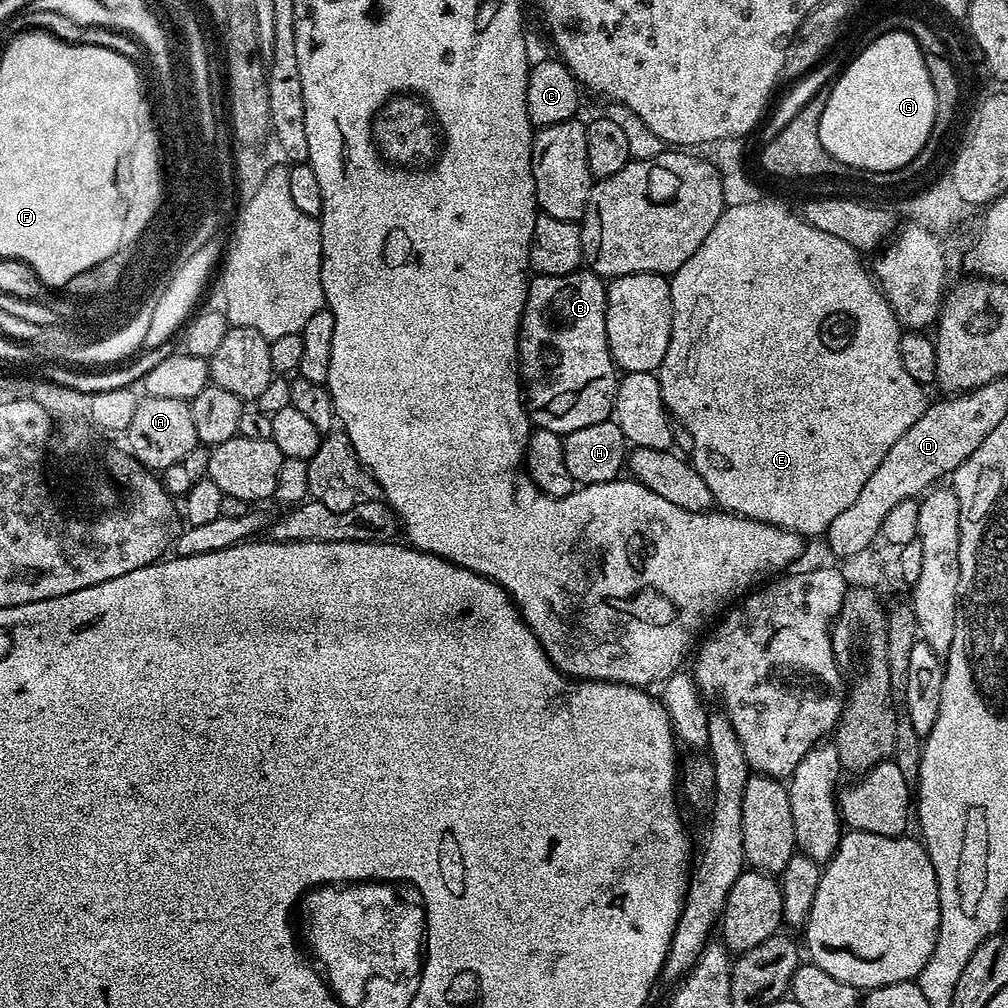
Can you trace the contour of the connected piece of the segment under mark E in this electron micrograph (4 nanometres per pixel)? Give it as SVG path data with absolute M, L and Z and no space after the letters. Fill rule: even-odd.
M763 198L743 206L725 207L718 222L714 222L714 230L706 234L706 242L702 242L702 246L698 246L698 250L694 250L686 262L682 262L678 271L671 273L672 329L670 342L666 346L666 358L662 358L658 369L660 397L678 423L690 430L694 438L690 463L698 474L702 474L702 482L706 482L713 501L723 511L763 524L773 524L805 538L823 537L834 518L838 518L846 506L854 506L858 494L862 494L862 486L866 486L866 478L878 470L882 458L890 454L890 446L894 446L894 442L898 442L898 438L902 438L902 434L906 434L906 430L910 430L910 426L914 426L914 422L918 422L918 418L922 418L928 409L930 397L924 393L927 392L925 385L914 382L914 378L906 374L906 366L902 366L901 322L869 265L867 268L860 260L863 260L861 253L842 242L842 238L834 238L834 234L826 234L818 230L818 226L810 226L799 211L791 212L786 205ZM835 312L852 312L852 320L856 323L852 341L837 352L820 341L820 327L824 319Z

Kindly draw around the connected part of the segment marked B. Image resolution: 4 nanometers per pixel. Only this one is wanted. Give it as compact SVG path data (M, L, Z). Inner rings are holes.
M577 270L570 274L557 276L533 275L528 282L528 293L520 319L520 379L523 381L522 392L526 397L528 415L536 428L545 428L551 432L567 434L574 430L582 430L582 426L594 426L598 422L609 419L613 415L616 403L616 385L618 383L618 369L612 362L612 355L608 349L606 338L606 306L608 294L606 284L601 277L591 270Z

